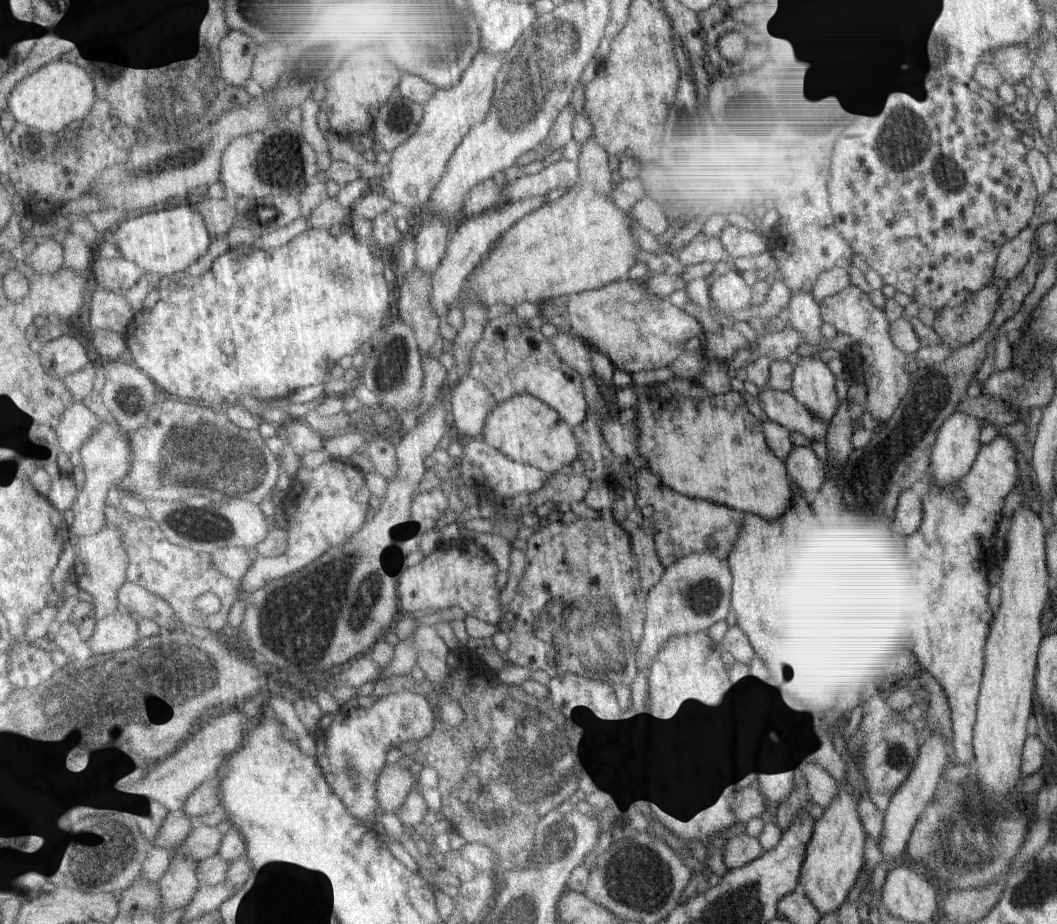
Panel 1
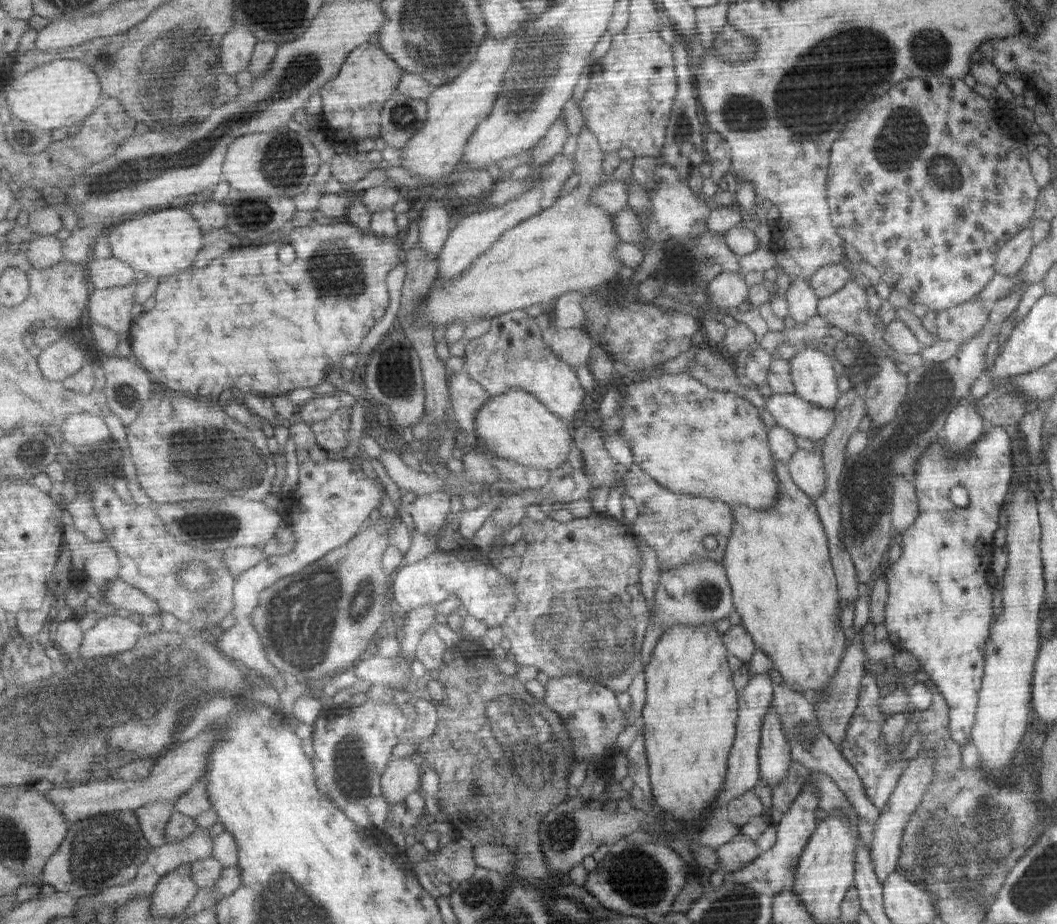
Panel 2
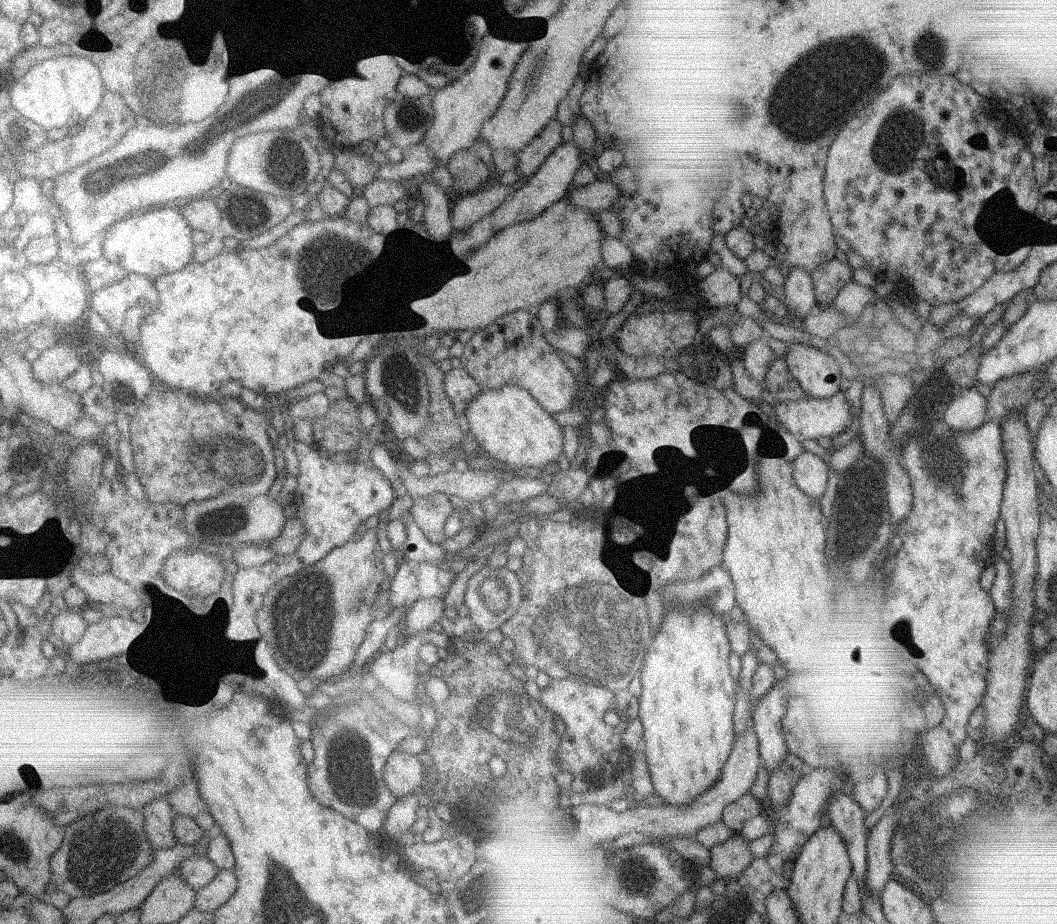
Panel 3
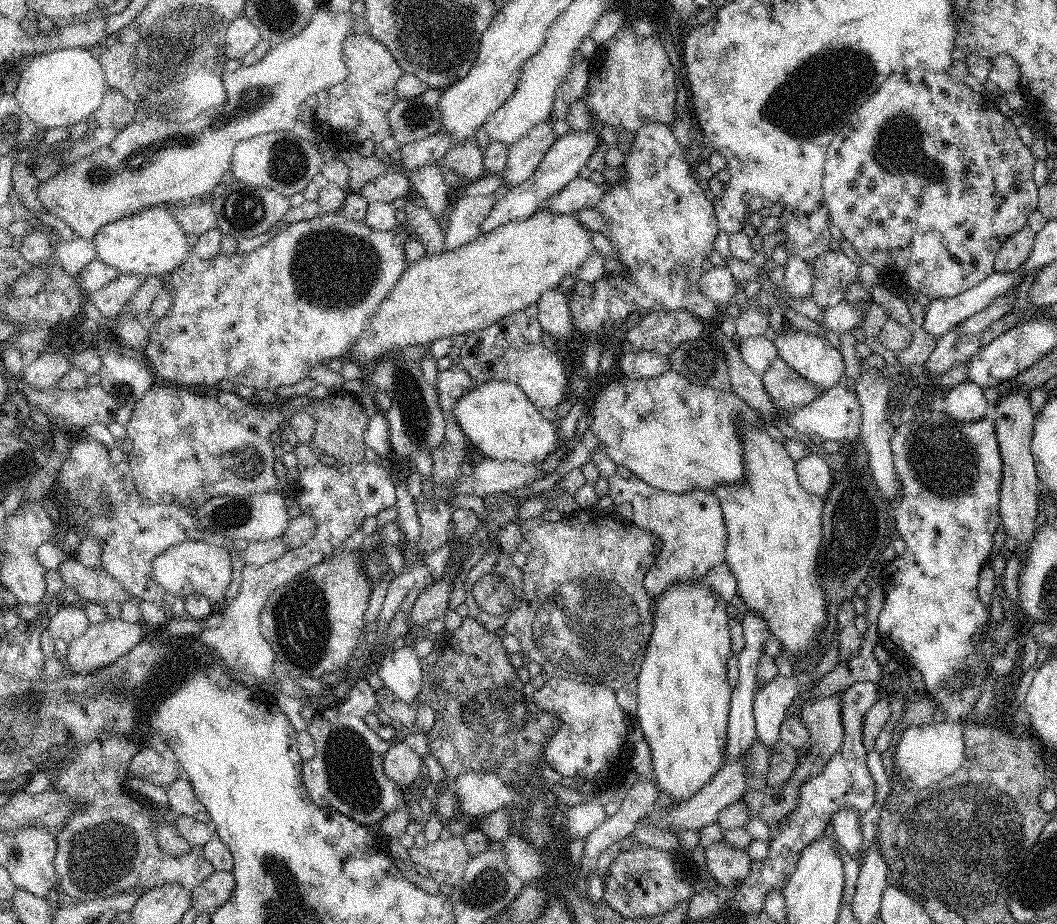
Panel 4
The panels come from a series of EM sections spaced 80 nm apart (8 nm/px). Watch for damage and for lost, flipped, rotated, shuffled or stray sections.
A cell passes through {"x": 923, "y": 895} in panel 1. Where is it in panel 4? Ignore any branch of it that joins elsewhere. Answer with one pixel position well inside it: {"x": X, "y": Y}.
{"x": 908, "y": 923}

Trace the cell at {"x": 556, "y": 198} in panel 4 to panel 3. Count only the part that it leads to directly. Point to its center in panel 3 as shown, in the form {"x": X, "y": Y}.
{"x": 597, "y": 196}

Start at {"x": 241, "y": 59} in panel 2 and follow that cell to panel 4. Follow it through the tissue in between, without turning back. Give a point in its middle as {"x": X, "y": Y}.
{"x": 243, "y": 35}

